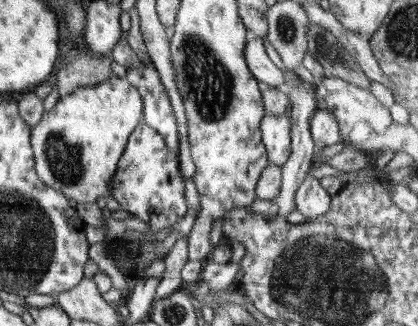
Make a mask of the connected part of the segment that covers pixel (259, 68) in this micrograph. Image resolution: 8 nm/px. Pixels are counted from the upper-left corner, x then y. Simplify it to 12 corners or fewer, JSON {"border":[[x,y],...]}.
{"border":[[249,32],[245,61],[259,84],[285,88],[285,74]]}

